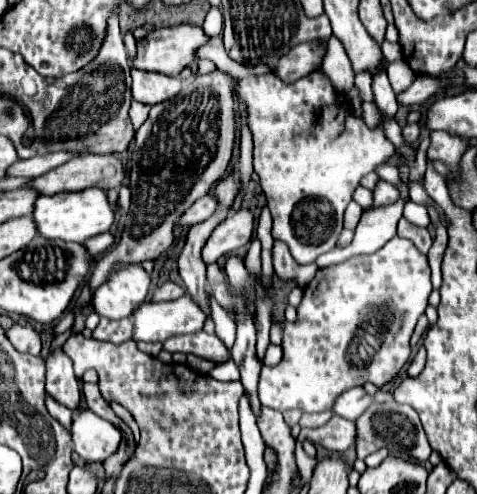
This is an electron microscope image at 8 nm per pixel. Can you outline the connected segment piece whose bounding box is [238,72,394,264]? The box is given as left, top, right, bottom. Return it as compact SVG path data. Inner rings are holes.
M260 74L260 76L248 76L248 78L242 78L240 80L240 88L238 88L240 96L246 100L248 104L248 124L250 124L250 130L252 130L252 136L254 136L254 170L256 174L260 176L260 186L266 194L266 200L268 200L268 208L272 212L272 218L274 218L274 228L272 228L272 236L278 238L278 240L284 240L294 256L294 260L298 264L310 264L314 262L320 254L332 250L336 246L336 240L338 240L338 234L342 232L342 214L344 214L344 208L348 206L348 202L352 200L352 192L354 188L358 186L360 178L368 172L374 170L376 164L388 160L392 154L394 154L394 146L384 138L384 132L382 128L376 128L376 130L368 130L368 126L354 118L348 110L348 102L346 102L346 96L338 94L330 80L324 76L324 74L310 74L310 76L304 76L302 80L296 80L292 84L284 84L282 80L278 80L274 74Z

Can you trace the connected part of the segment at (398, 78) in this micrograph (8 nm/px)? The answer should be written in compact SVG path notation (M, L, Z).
M394 60L388 64L388 80L390 86L396 94L408 90L408 86L414 82L414 72L410 72L410 68L406 68L404 60Z

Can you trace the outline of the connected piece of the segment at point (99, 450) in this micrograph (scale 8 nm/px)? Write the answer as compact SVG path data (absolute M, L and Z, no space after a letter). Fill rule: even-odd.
M90 408L74 410L70 432L74 452L78 452L86 462L104 462L116 452L122 440L120 430L108 420L96 416Z

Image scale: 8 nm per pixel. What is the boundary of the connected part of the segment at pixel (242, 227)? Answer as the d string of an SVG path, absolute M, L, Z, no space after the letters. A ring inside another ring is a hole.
M238 210L226 218L226 222L218 224L210 234L206 246L202 248L204 264L214 264L220 256L234 252L246 246L254 232L254 216L248 210Z

